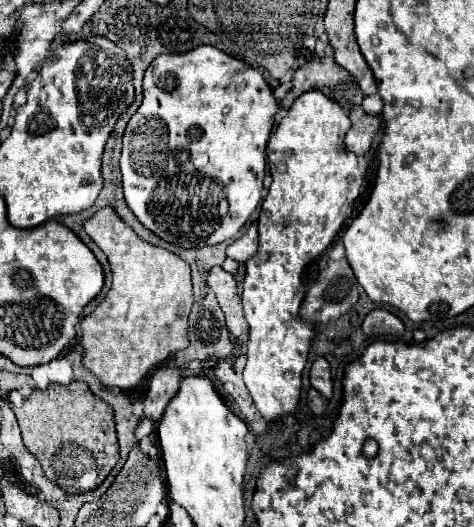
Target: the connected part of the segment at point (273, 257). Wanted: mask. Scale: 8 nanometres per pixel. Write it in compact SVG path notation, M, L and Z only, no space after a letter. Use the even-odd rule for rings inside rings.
M308 91L292 103L286 117L276 125L266 145L272 185L260 209L260 245L256 255L246 261L246 277L242 283L242 305L246 321L250 325L244 383L266 421L276 421L282 415L292 413L300 397L302 369L308 359L310 341L314 337L314 327L308 327L308 323L300 323L300 319L296 319L300 299L304 299L304 283L300 279L302 269L314 257L322 255L328 245L332 245L336 233L352 215L352 205L360 195L360 187L364 185L364 175L358 169L358 157L344 147L344 135L348 127L350 119L338 103L334 103L326 95L320 95L320 91Z

